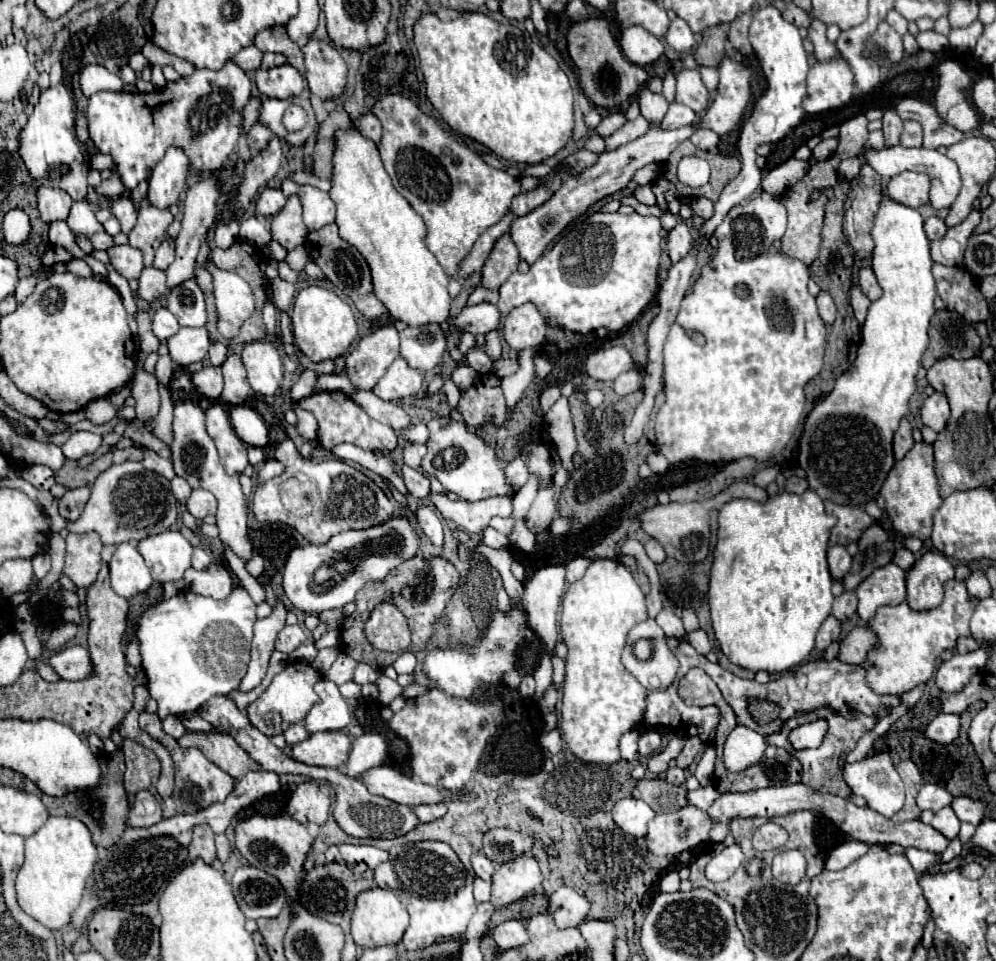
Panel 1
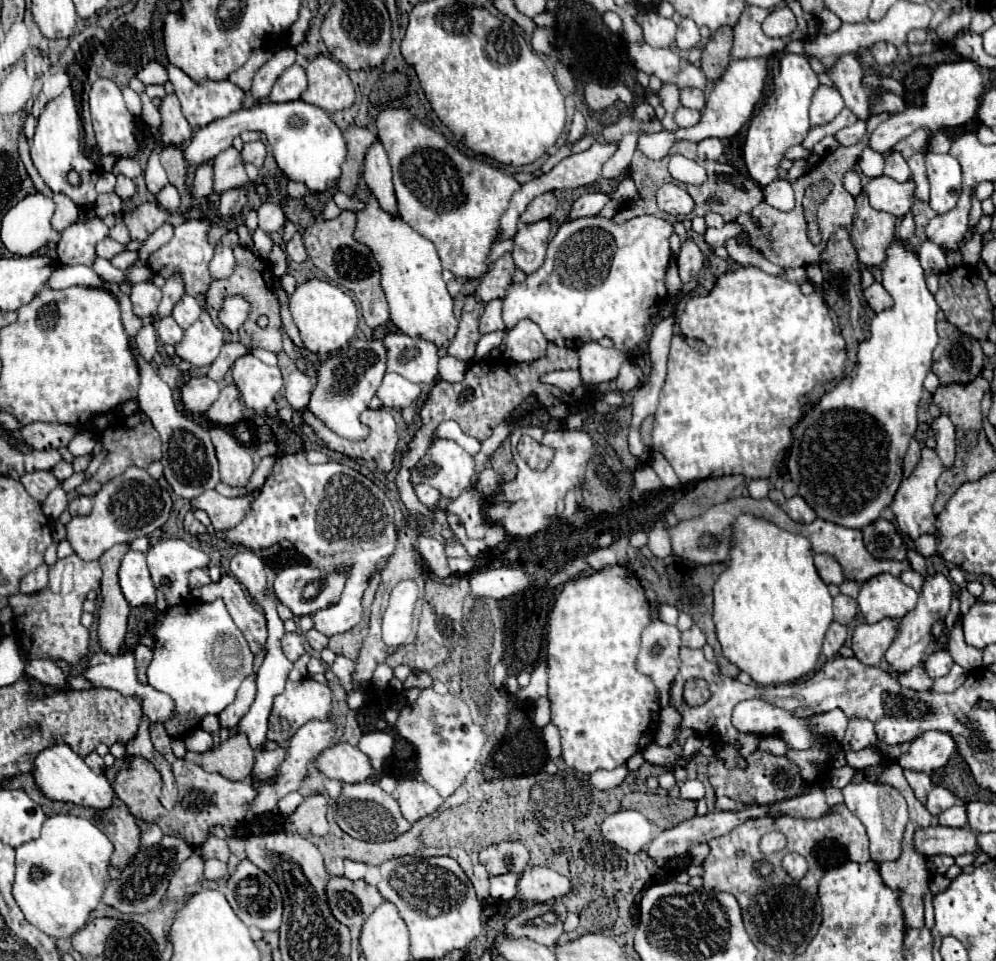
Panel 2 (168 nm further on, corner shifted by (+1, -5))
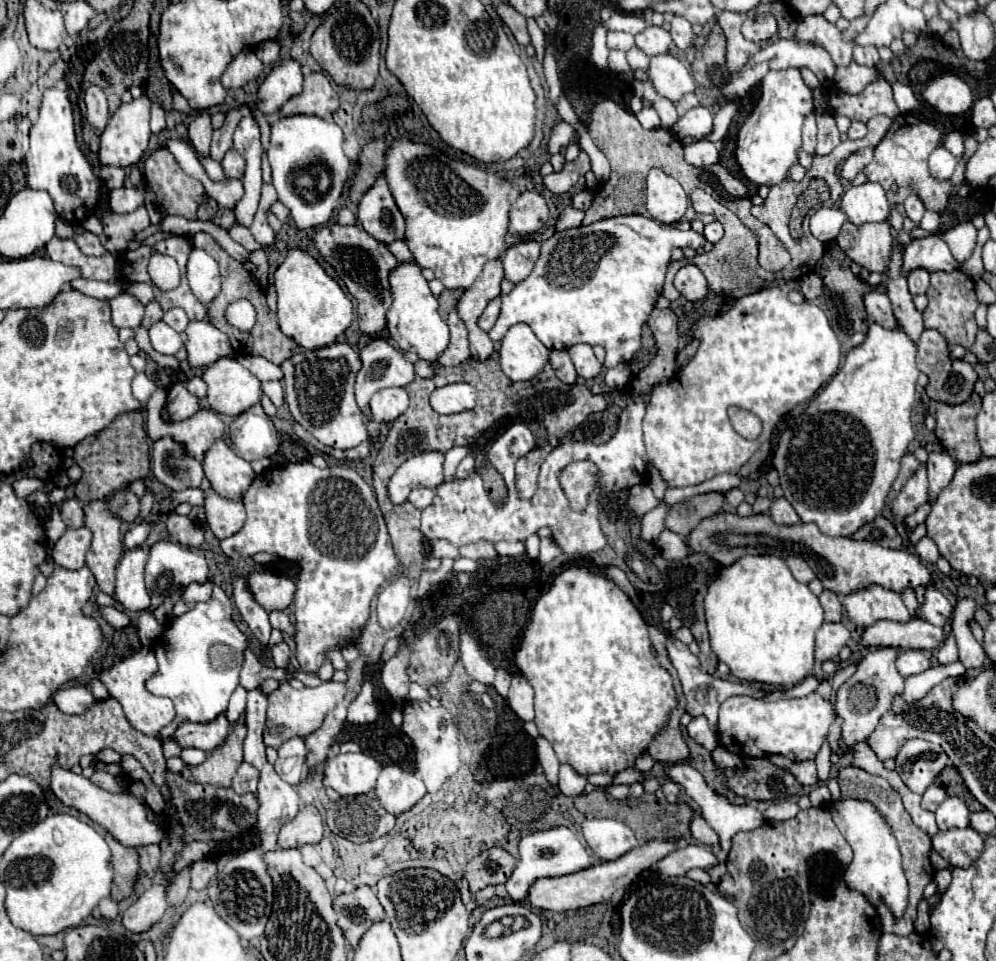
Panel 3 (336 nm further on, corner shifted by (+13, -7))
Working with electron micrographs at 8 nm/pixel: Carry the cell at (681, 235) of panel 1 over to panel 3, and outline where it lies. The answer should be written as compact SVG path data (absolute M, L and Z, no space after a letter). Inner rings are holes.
M685 266L675 276L675 288L689 302L701 302L709 294L709 284L697 266Z

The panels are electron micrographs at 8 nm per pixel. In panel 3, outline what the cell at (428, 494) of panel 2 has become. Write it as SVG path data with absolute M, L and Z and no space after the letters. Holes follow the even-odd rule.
M419 488L419 490L413 490L413 492L409 494L409 502L411 502L415 508L423 510L423 508L427 508L427 506L431 504L433 496L435 496L435 490L431 490L431 488Z

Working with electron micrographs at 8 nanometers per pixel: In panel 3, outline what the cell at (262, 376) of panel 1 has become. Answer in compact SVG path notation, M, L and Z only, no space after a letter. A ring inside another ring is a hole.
M221 358L207 366L201 378L207 384L207 402L213 412L237 416L261 398L261 382L237 360Z

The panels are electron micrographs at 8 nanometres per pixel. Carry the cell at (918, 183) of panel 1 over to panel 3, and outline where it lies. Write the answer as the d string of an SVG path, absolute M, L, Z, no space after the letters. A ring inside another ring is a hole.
M879 184L851 186L843 194L843 214L855 226L867 222L883 222L889 214L889 202L885 190Z

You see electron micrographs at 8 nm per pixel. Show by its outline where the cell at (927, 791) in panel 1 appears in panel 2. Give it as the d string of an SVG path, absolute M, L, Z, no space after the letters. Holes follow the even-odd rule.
M935 786L929 796L927 796L927 802L925 802L925 808L933 814L933 816L939 816L941 812L945 812L947 808L955 806L957 804L957 798L947 790L947 788L941 788L941 786Z

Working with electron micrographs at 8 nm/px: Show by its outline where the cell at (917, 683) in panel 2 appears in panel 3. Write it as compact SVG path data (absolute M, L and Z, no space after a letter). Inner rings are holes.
M958 660L948 665L935 665L927 671L909 676L905 680L905 690L903 690L903 700L907 700L909 704L915 700L921 700L933 686L949 677L959 677L966 673L966 668Z

